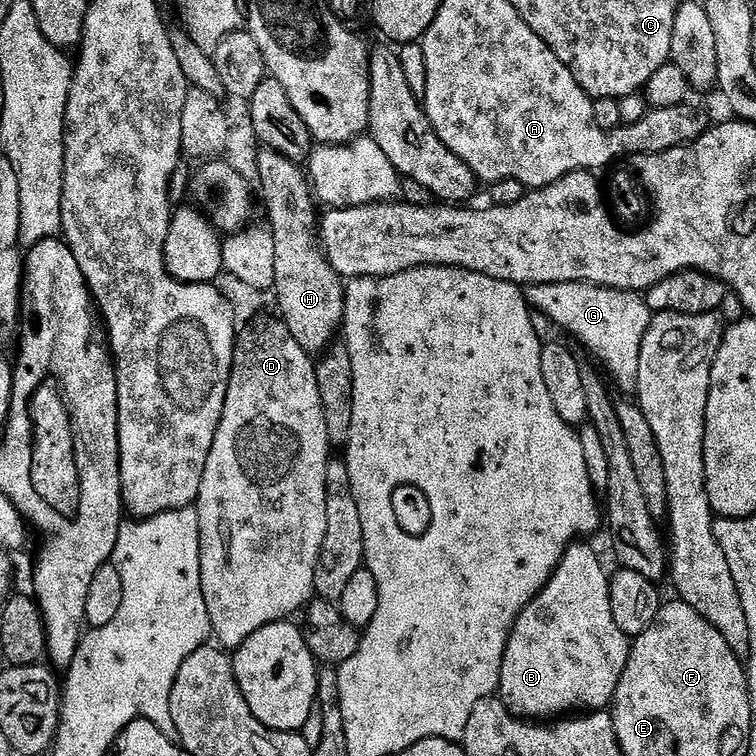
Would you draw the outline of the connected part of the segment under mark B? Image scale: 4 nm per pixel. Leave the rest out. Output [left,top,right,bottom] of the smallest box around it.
[499,543,630,722]

